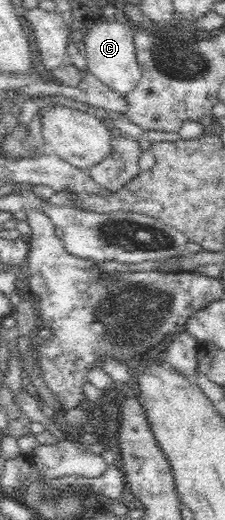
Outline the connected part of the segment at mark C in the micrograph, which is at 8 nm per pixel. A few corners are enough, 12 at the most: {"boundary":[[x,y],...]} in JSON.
{"boundary":[[128,21],[95,23],[87,70],[123,96],[141,79]]}

